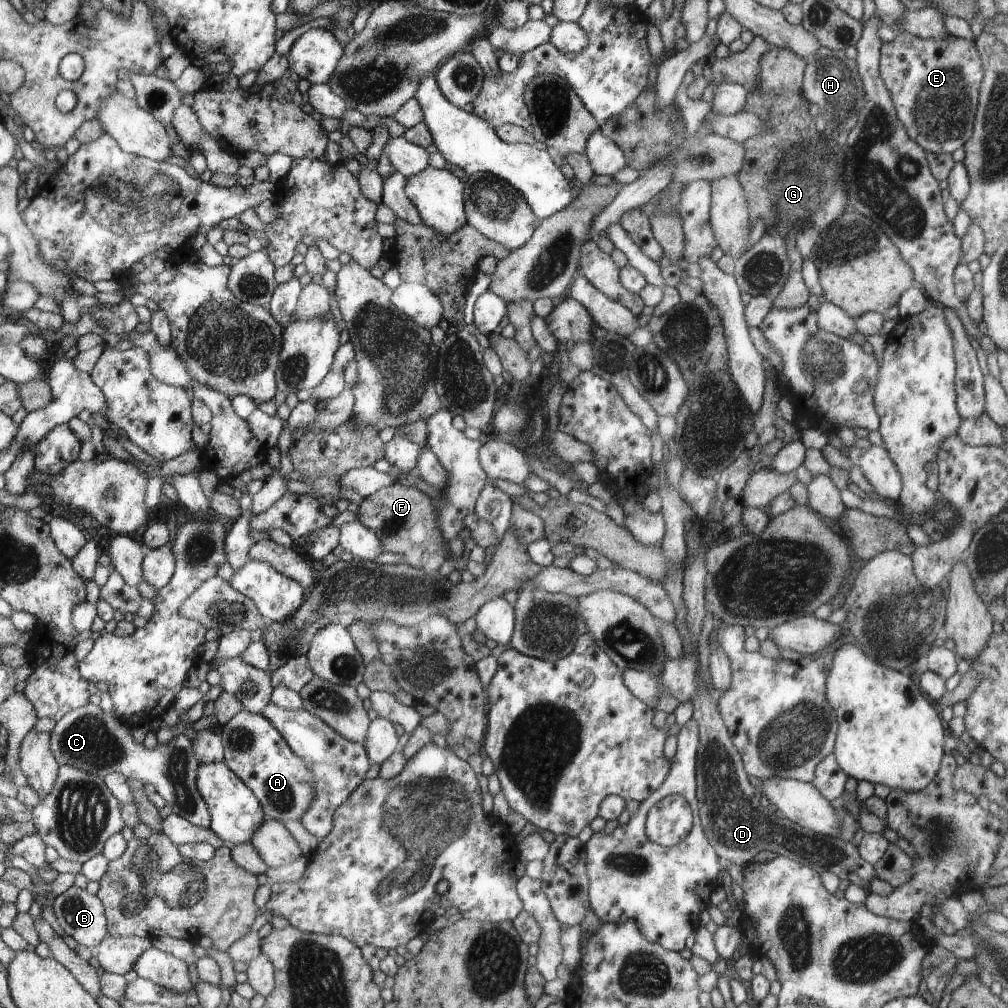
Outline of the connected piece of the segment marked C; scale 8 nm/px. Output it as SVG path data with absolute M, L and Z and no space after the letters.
M86 703L68 711L56 721L51 731L51 749L60 765L70 765L84 772L104 778L120 773L127 779L134 779L152 785L155 791L173 807L174 815L181 816L200 828L208 828L210 813L200 796L196 779L199 760L194 754L191 733L178 734L165 743L158 743L148 749L132 734L131 727L118 717L106 713L100 706Z

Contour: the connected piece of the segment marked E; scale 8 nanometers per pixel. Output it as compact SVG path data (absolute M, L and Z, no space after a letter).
M898 33L892 42L883 43L879 69L882 71L883 81L891 91L899 118L907 127L907 133L925 151L932 154L952 154L972 136L979 90L984 76L974 40L947 34L944 40L937 41L919 39L910 33Z

